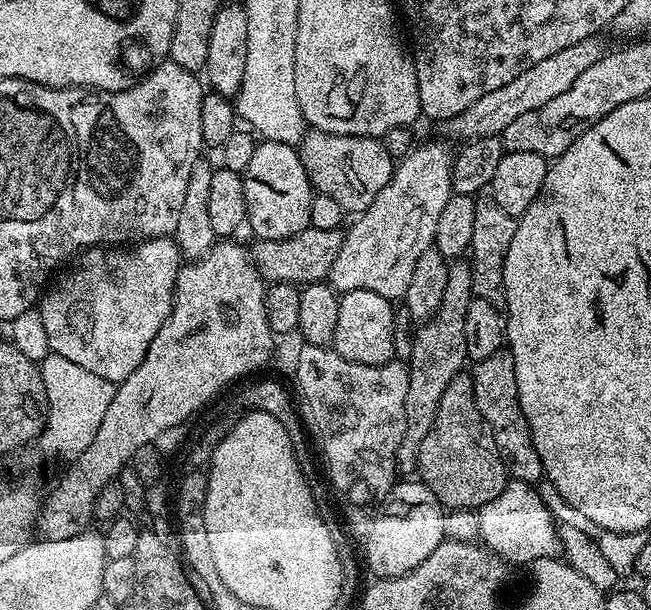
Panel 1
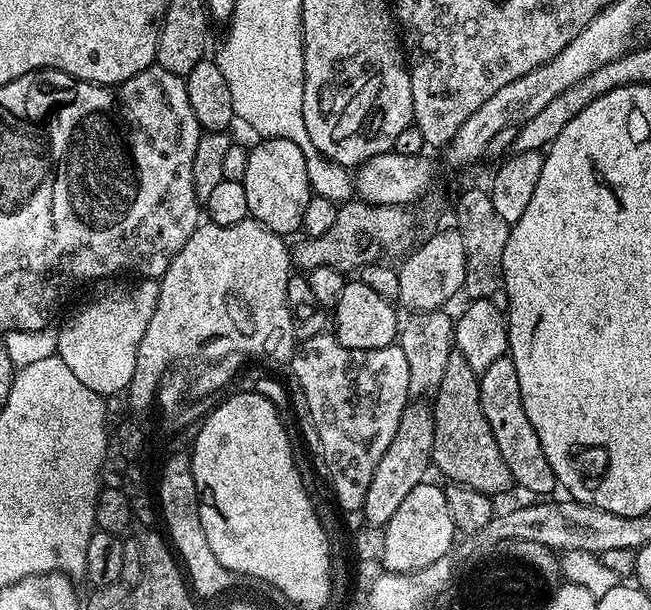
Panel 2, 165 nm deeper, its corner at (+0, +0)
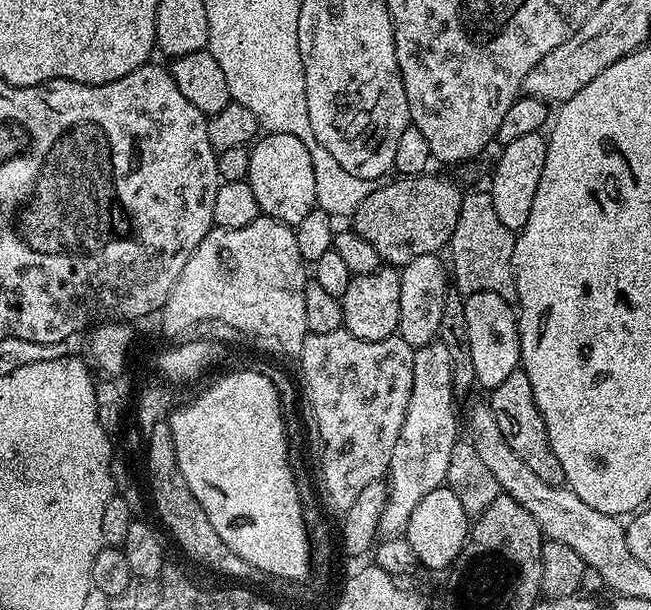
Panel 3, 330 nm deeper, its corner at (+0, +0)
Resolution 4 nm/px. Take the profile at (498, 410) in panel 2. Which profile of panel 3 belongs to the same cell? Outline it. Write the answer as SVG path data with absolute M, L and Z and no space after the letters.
M517 370L509 374L502 383L490 392L490 403L495 421L498 422L498 430L502 430L502 438L538 478L547 484L564 484L562 465L558 458L554 458L554 450L548 441L546 434L546 422L538 410L538 402L534 402L534 390L530 390L530 378L526 378L523 370Z

